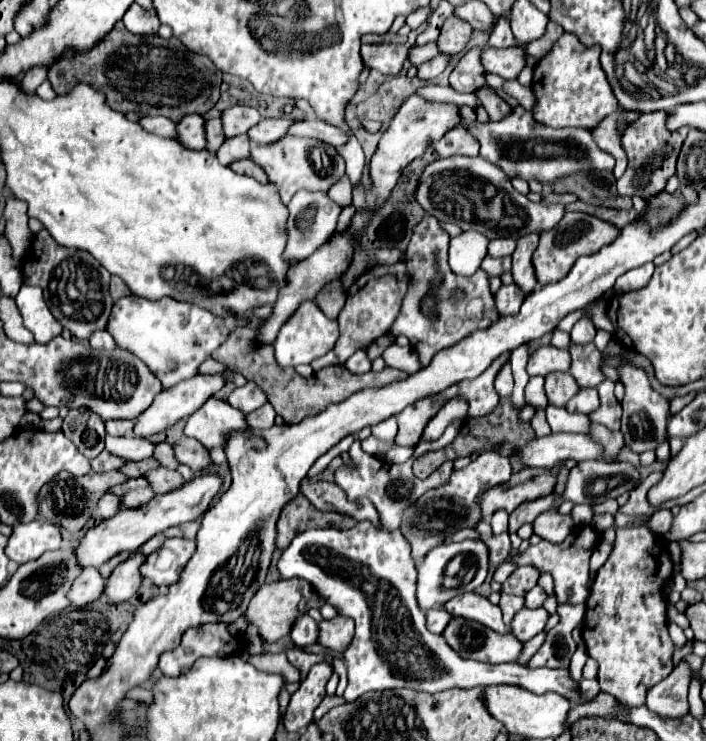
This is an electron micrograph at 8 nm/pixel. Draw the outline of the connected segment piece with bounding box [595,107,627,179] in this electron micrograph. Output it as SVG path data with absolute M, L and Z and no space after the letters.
M619 107L615 113L605 117L605 121L601 121L595 127L597 129L597 145L601 145L601 149L609 149L609 153L613 153L613 157L617 159L617 165L615 165L615 171L613 171L615 179L619 179L627 169L627 155L625 155L625 149L621 145L627 123L621 125L621 121L619 121L619 117L625 117L625 115L627 115L627 111Z

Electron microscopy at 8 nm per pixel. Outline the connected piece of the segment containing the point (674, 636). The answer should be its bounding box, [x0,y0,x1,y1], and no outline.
[668,623,687,647]

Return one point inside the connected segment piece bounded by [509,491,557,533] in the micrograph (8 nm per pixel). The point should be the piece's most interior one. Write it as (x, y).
(526, 512)

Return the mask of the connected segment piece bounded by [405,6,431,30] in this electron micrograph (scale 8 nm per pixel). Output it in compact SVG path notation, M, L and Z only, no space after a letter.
M430 6L424 7L423 9L418 9L415 13L412 13L406 17L405 23L410 26L412 30L418 28L427 19L430 10Z

